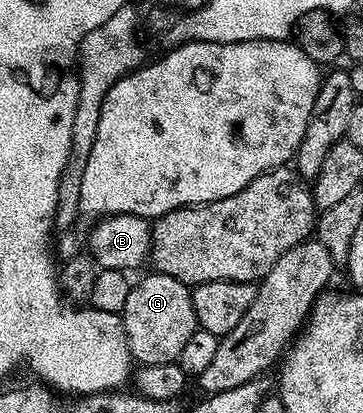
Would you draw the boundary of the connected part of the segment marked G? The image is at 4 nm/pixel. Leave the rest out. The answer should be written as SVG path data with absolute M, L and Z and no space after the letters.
M148 273L148 277L132 284L129 299L125 299L121 314L129 351L140 366L178 362L185 342L192 337L197 327L191 289L184 281L178 281L164 273Z

